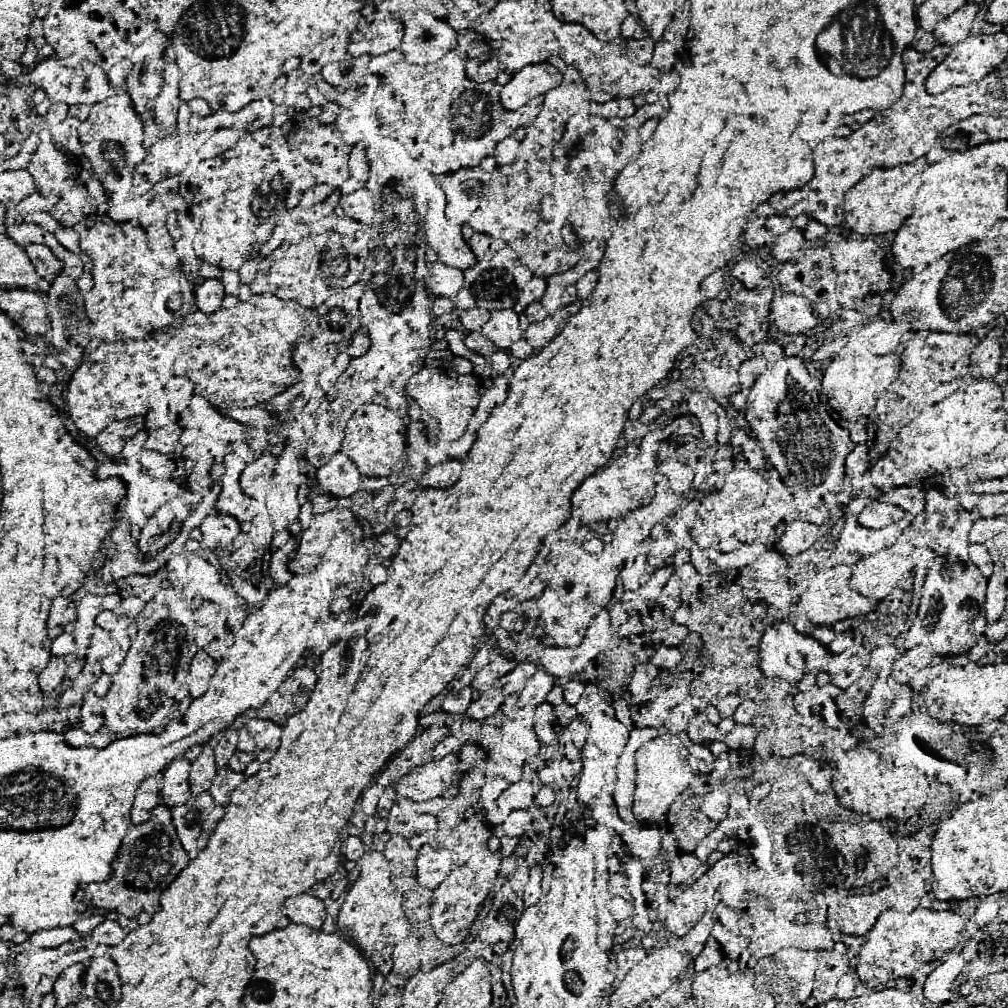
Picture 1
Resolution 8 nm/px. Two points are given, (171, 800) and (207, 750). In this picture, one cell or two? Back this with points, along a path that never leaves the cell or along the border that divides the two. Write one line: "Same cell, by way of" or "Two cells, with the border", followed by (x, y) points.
Two cells, with the border (191, 763), (188, 780), (193, 795)

